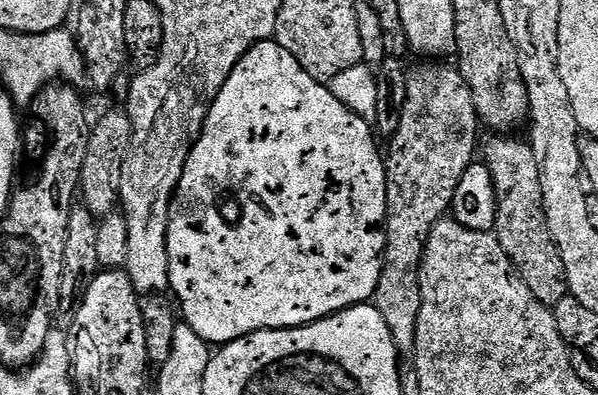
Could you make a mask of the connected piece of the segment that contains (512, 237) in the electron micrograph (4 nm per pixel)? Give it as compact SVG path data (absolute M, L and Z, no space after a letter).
M490 137L486 143L486 156L484 162L486 168L492 173L492 185L496 189L496 201L498 212L494 222L493 234L498 236L504 253L508 253L510 260L514 262L514 270L519 277L532 289L532 297L540 301L545 307L553 308L559 301L567 298L566 270L564 261L560 257L560 249L548 229L548 217L544 213L544 193L540 189L540 169L536 165L534 150L529 142L522 143L518 137Z

